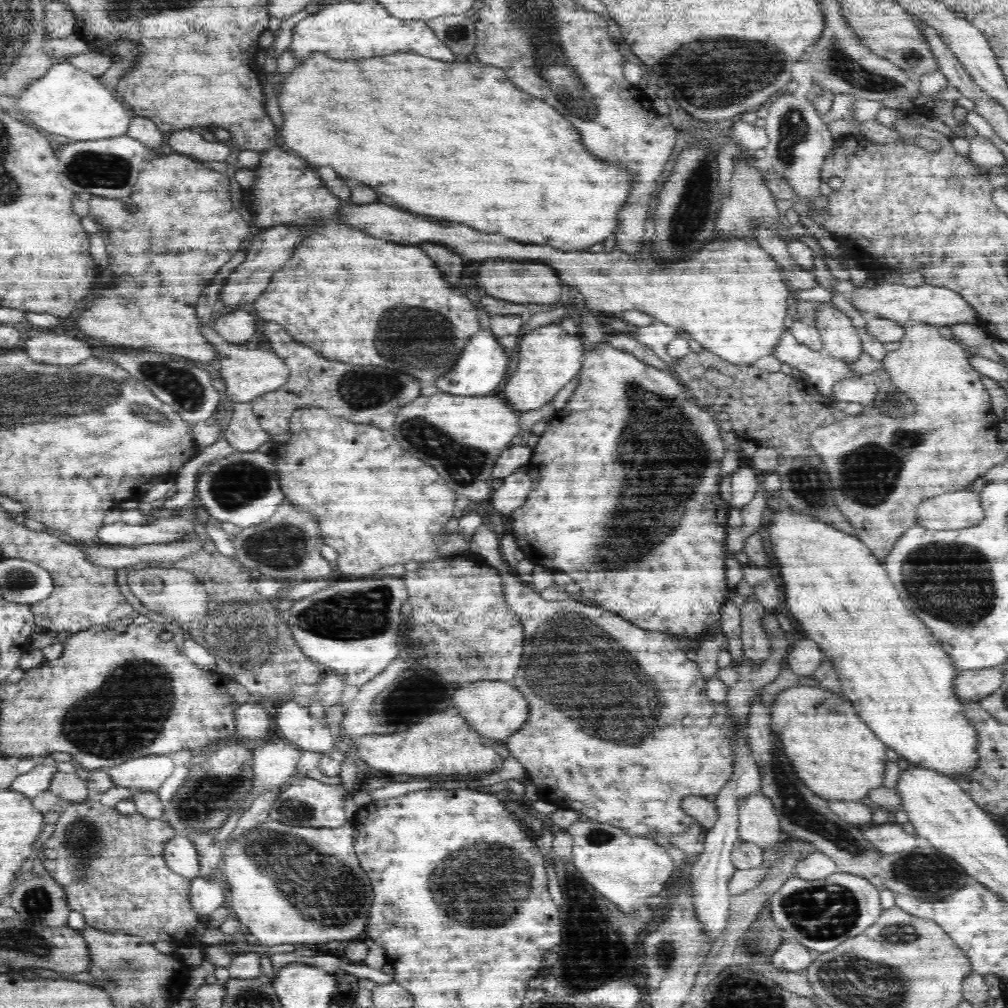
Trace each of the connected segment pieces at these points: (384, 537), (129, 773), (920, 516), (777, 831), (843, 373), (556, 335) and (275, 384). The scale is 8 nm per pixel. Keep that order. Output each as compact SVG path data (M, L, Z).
M322 407L298 408L290 416L290 428L288 429L292 432L290 444L286 444L280 450L276 449L274 454L268 453L268 455L276 456L280 489L284 493L284 498L290 501L294 508L302 509L302 512L308 510L308 513L314 514L318 524L320 524L322 539L326 542L326 545L338 550L338 560L335 560L334 564L340 566L340 568L334 566L335 570L342 572L344 576L368 576L368 574L374 574L376 570L382 570L384 566L406 564L406 562L418 562L420 564L420 562L432 562L434 558L444 558L446 560L446 558L454 558L454 554L466 554L468 552L470 545L467 540L463 540L460 533L450 532L450 534L446 534L446 532L442 532L444 524L454 516L454 500L456 500L454 492L444 484L444 480L438 476L438 472L432 466L428 466L428 464L408 456L406 452L402 452L402 448L396 444L397 439L394 438L390 430L384 430L370 424L350 422L349 419L330 414Z
M150 755L134 758L106 772L113 786L129 788L134 792L147 790L156 793L175 768L171 755Z
M952 490L924 499L916 516L917 524L927 529L958 530L982 522L982 503L976 491Z
M761 791L739 800L738 838L763 849L779 844L784 838L774 804Z
M791 313L786 318L787 330L780 338L772 356L785 362L795 373L812 383L819 394L832 395L832 386L846 378L861 378L864 375L848 367L839 358L834 358L823 351L815 351L797 341L793 336L792 327L797 320L793 320Z
M560 322L540 326L524 336L520 344L520 364L513 377L505 384L501 397L520 413L543 407L553 402L560 389L579 374L584 356L584 344L580 337L565 332Z
M210 326L200 328L202 337L214 345L214 352L218 353L218 366L221 377L227 387L227 396L231 402L246 403L264 394L275 392L288 382L290 367L274 351L248 349L245 344L232 344L220 337Z

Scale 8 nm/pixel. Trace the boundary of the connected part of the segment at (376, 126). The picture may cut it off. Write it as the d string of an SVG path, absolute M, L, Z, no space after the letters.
M415 53L390 54L382 58L368 60L330 60L326 54L316 54L302 68L296 68L290 78L282 84L280 110L284 114L282 136L284 142L296 150L300 156L310 160L314 166L332 166L340 176L360 180L372 186L376 192L390 196L400 208L406 208L414 214L444 218L452 222L460 222L472 226L474 230L498 232L506 238L514 238L516 242L534 242L552 246L558 250L582 250L592 246L594 242L604 242L618 230L618 206L626 202L626 194L630 194L630 173L622 165L610 166L594 158L584 146L582 138L578 138L578 129L566 118L562 118L552 106L546 102L518 90L502 70L494 66L484 66L480 62L438 62Z

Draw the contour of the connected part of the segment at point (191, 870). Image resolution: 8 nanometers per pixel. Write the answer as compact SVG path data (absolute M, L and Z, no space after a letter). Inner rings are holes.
M177 833L162 846L163 860L170 871L190 880L201 876L200 859L194 843L184 834Z

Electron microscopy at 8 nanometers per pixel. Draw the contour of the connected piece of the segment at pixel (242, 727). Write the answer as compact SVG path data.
M244 702L236 710L235 737L248 740L250 743L266 744L274 735L269 735L268 730L274 728L270 715L262 708L262 704L252 705Z

